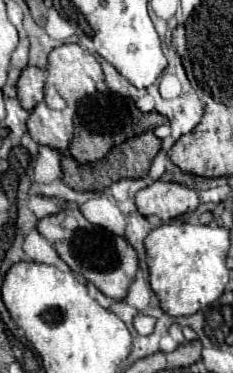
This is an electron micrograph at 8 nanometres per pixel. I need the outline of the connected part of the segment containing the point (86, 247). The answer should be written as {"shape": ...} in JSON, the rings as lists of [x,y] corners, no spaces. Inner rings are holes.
{"shape":[[[78,209],[46,215],[38,221],[36,229],[56,249],[56,253],[72,269],[72,273],[76,273],[82,279],[86,279],[88,283],[96,285],[104,295],[112,297],[114,301],[126,297],[128,285],[134,281],[134,275],[138,271],[138,255],[124,237],[112,235],[110,231],[88,223]],[[66,217],[74,217],[78,221],[78,227],[74,231],[62,229],[62,219],[66,219]]]}

